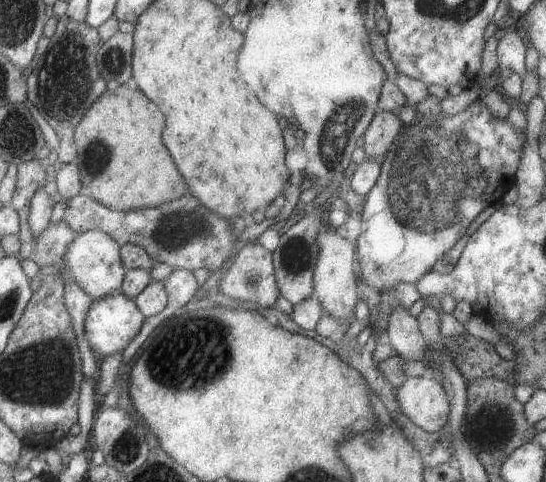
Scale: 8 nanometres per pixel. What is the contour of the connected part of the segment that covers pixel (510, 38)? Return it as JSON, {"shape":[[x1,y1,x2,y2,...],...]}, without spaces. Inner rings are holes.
{"shape":[[514,29,499,34,497,46,500,68,510,68,518,72,522,80,527,76,527,39,521,38]]}

